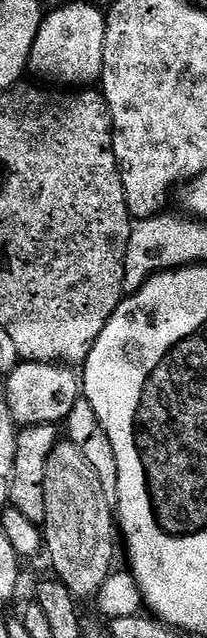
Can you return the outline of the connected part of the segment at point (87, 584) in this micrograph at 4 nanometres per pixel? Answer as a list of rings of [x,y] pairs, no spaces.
[[[68,439],[58,440],[47,459],[45,498],[52,511],[45,516],[43,549],[45,553],[49,552],[49,561],[57,572],[54,573],[56,580],[65,584],[74,598],[96,598],[99,587],[114,568],[115,513],[99,475],[95,475],[91,463],[83,459]]]

